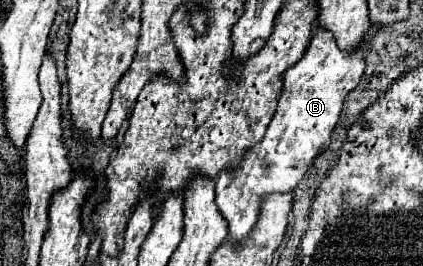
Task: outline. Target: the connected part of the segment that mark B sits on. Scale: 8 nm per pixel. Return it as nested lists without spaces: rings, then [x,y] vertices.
[[[319,27],[301,61],[281,75],[283,93],[263,141],[245,151],[237,169],[223,171],[215,179],[215,203],[229,223],[229,237],[233,241],[243,241],[257,223],[263,195],[293,191],[313,159],[329,145],[329,135],[339,121],[343,99],[359,85],[365,71],[365,55],[369,53],[371,37],[373,27],[365,31],[357,49],[343,51],[337,47],[333,33]]]

